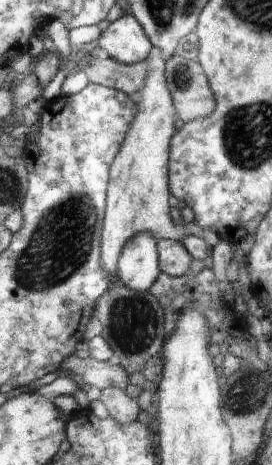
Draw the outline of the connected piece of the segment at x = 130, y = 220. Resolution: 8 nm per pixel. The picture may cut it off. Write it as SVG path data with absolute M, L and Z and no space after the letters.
M153 47L148 60L151 63L151 72L139 92L142 97L137 102L136 115L131 121L131 128L118 155L110 166L108 217L104 217L104 273L110 282L117 280L119 257L134 237L152 234L157 241L180 242L191 235L201 238L204 235L203 228L195 221L174 225L174 221L170 219L168 165L171 141L174 131L178 130L174 129L176 97L171 97L172 85L167 85L167 81L164 81L166 57L161 49Z

